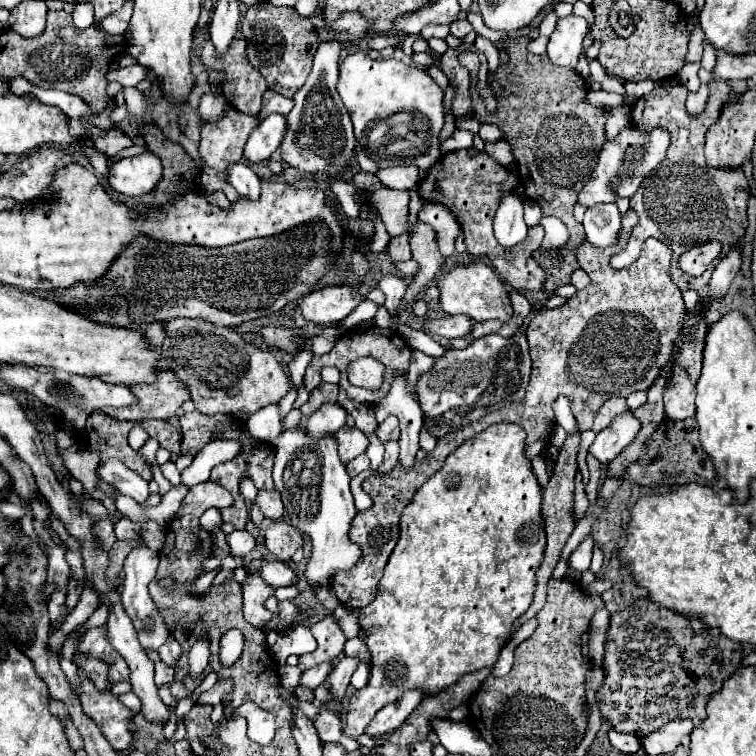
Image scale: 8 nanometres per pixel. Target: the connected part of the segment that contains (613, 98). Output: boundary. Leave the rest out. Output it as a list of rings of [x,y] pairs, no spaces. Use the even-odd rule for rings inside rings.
[[[589,90],[587,102],[595,104],[595,106],[605,106],[605,108],[617,108],[617,106],[623,104],[623,98],[619,94],[611,94],[611,92],[605,92],[605,90],[599,90],[599,92]]]

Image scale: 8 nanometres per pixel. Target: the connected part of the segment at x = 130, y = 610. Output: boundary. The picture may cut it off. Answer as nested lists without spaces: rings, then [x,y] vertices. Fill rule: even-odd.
[[[141,546],[141,548],[135,548],[127,560],[125,560],[125,580],[123,580],[123,586],[121,586],[121,602],[123,602],[123,608],[127,612],[127,616],[133,620],[133,626],[137,630],[137,638],[139,638],[139,644],[143,646],[143,650],[159,650],[167,638],[169,638],[169,628],[163,620],[163,616],[159,614],[155,602],[151,600],[149,592],[147,592],[147,584],[153,580],[155,572],[157,572],[157,566],[159,566],[159,554],[149,550],[147,546]]]

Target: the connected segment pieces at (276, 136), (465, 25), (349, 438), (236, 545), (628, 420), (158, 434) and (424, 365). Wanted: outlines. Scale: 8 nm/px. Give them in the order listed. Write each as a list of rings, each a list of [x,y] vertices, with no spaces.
[[[269,114],[253,132],[245,144],[245,160],[249,162],[261,162],[267,160],[285,138],[285,128],[289,128],[287,118],[283,114]]]
[[[455,20],[453,24],[451,24],[451,34],[455,36],[455,38],[465,38],[469,32],[473,30],[473,26],[469,24],[469,20]]]
[[[341,426],[335,434],[335,440],[339,444],[339,456],[341,460],[347,464],[349,460],[353,460],[355,456],[363,454],[367,450],[367,436],[359,430],[359,428],[351,428],[351,426]]]
[[[233,530],[231,534],[227,534],[227,544],[233,554],[245,556],[255,548],[255,538],[247,530]]]
[[[621,414],[613,420],[611,428],[601,430],[595,438],[595,442],[591,444],[589,452],[601,462],[607,464],[611,462],[615,456],[621,454],[621,450],[625,446],[629,446],[633,442],[633,438],[639,432],[639,422],[633,414]]]
[[[145,420],[145,422],[139,422],[139,426],[141,426],[151,438],[159,440],[159,442],[161,442],[161,448],[179,452],[181,432],[179,432],[177,426],[165,422],[165,420]]]
[[[413,352],[413,356],[411,356],[411,366],[409,366],[409,370],[407,370],[407,382],[409,382],[409,394],[415,398],[415,400],[419,400],[419,396],[417,396],[417,382],[419,382],[419,378],[421,378],[421,374],[425,374],[425,372],[429,372],[431,368],[433,368],[433,364],[435,364],[435,360],[431,358],[431,356],[427,356],[427,354],[423,354],[423,352]]]

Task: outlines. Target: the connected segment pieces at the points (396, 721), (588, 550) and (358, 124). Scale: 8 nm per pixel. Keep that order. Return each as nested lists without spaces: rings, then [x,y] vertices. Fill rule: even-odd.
[[[405,692],[401,702],[389,704],[375,714],[375,718],[365,728],[365,734],[371,738],[381,738],[383,734],[397,730],[405,722],[405,718],[419,706],[419,702],[421,692]]]
[[[587,536],[581,546],[571,554],[569,558],[569,564],[573,570],[579,570],[579,572],[585,572],[589,570],[589,564],[591,564],[591,556],[593,556],[593,538]]]
[[[353,52],[349,54],[341,68],[339,68],[339,82],[337,92],[341,94],[341,100],[345,108],[351,114],[355,138],[363,146],[365,154],[379,166],[397,166],[397,164],[415,164],[421,170],[429,170],[441,156],[441,144],[439,144],[439,132],[445,124],[445,112],[443,112],[443,90],[441,86],[421,68],[411,68],[395,58],[387,60],[373,60],[365,52]]]

